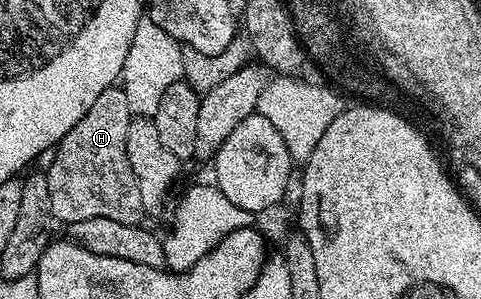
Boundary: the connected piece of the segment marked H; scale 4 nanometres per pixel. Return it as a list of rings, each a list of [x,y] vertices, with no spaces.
[[[115,84],[96,96],[96,104],[62,137],[54,150],[52,164],[45,171],[52,212],[59,223],[84,220],[120,220],[120,224],[139,225],[143,221],[142,197],[136,176],[128,164],[126,141],[131,112],[121,85]]]

